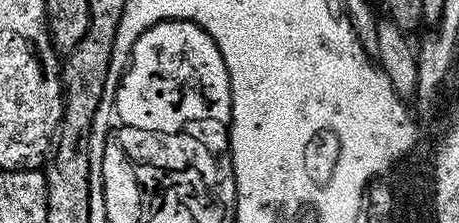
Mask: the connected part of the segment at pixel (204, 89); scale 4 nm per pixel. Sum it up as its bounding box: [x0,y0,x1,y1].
[115,20,233,134]

